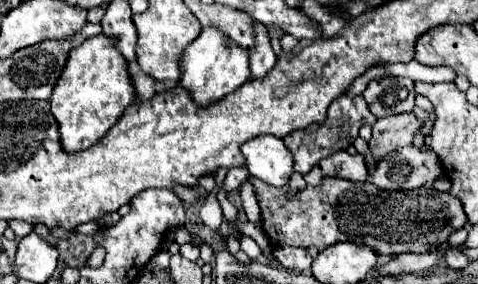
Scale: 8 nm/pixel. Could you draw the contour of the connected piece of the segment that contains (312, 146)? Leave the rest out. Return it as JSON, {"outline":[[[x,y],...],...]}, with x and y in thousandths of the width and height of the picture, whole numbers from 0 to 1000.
{"outline":[[[713,335],[709,349],[701,349],[701,363],[692,363],[692,377],[684,384],[684,419],[667,440],[667,447],[638,447],[634,461],[613,461],[609,475],[600,475],[596,511],[600,525],[609,525],[613,539],[613,595],[630,616],[642,616],[651,602],[655,581],[663,581],[676,553],[726,525],[751,475],[751,454],[759,440],[780,440],[789,426],[785,405],[776,405],[764,349],[755,335],[747,342],[730,342],[730,335]]]}

